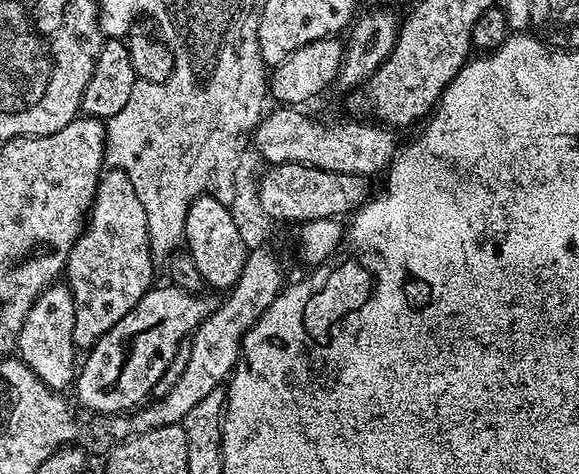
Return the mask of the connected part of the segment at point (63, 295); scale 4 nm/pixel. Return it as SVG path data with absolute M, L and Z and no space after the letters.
M56 282L46 288L33 302L29 314L19 331L17 345L18 359L45 382L45 386L56 390L67 390L76 383L77 360L75 362L75 303L70 287L66 283Z

